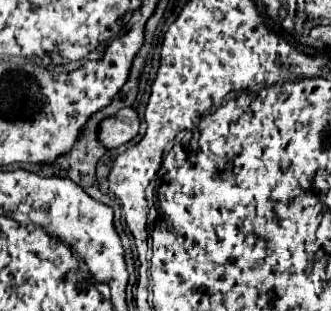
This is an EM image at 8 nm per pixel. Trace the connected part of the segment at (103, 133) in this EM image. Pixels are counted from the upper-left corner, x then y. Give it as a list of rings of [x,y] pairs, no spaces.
[[[132,107],[120,109],[116,115],[102,119],[100,123],[100,143],[106,149],[116,149],[128,141],[132,141],[138,135],[140,119]]]

